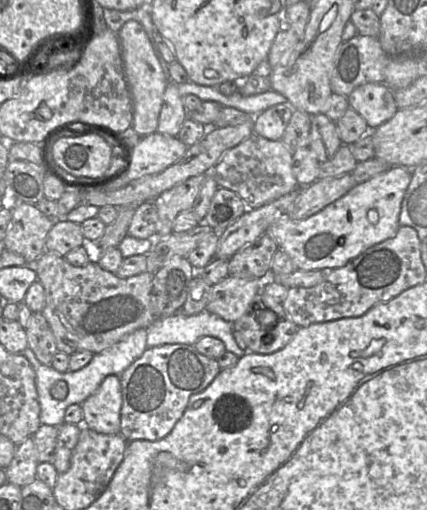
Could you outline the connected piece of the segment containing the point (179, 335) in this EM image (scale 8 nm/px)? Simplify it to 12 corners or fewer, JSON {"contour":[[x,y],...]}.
{"contour":[[203,310],[181,311],[147,327],[147,348],[220,339],[227,351],[248,351],[234,339],[233,323]]}

